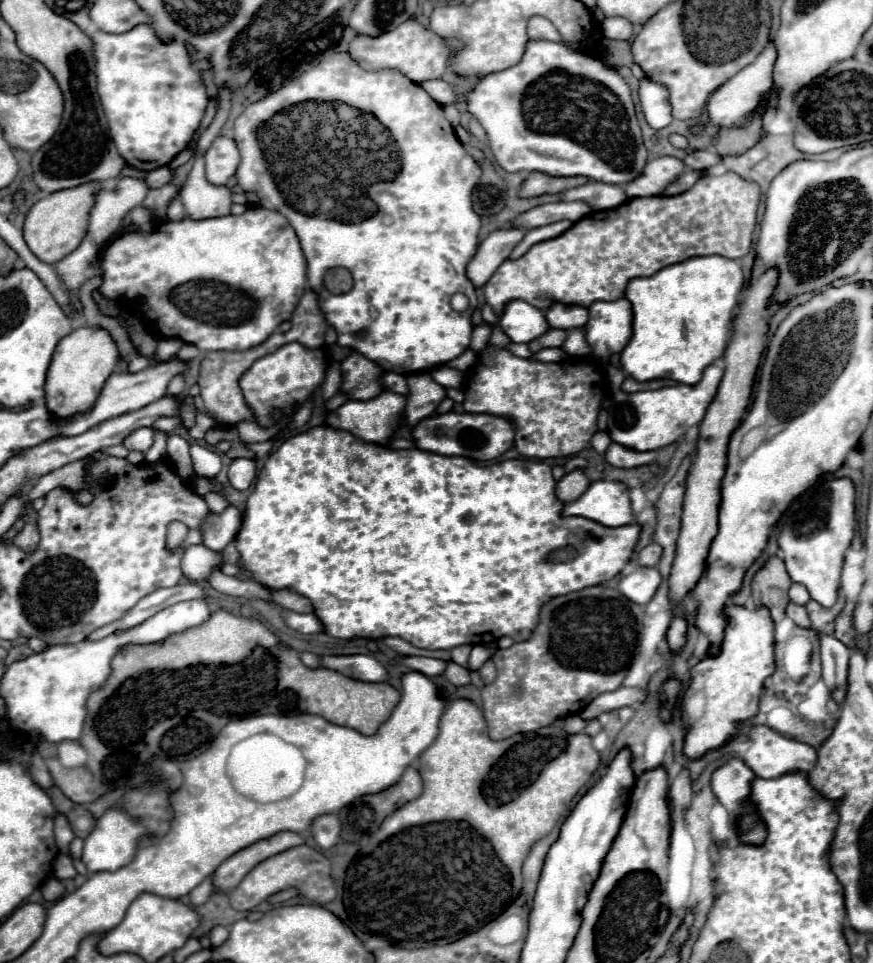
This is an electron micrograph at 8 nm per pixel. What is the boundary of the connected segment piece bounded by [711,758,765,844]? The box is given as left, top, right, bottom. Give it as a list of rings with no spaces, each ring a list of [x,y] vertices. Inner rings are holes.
[[[731,758],[713,772],[711,788],[729,810],[733,832],[747,844],[761,844],[765,840],[765,826],[757,820],[753,806],[745,800],[745,792],[749,792],[749,780],[753,780],[753,776],[755,774],[749,772],[743,760]]]

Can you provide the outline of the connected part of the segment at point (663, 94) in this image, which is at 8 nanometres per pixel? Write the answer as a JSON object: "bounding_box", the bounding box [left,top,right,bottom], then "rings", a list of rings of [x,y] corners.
{"bounding_box":[639,78,673,130],"rings":[[[643,78],[639,88],[639,98],[641,98],[645,120],[651,128],[661,130],[673,122],[669,90],[663,84],[653,82],[651,78]]]}

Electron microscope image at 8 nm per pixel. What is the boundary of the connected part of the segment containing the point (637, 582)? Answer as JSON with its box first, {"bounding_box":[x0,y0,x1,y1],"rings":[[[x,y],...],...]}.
{"bounding_box":[619,568,661,604],"rings":[[[639,568],[637,572],[623,576],[619,580],[619,592],[625,594],[635,604],[647,604],[661,584],[661,574],[657,568]]]}

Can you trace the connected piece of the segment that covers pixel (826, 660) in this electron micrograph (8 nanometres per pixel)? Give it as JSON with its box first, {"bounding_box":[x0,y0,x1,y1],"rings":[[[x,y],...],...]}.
{"bounding_box":[821,634,849,702],"rings":[[[821,634],[821,660],[823,660],[823,682],[833,692],[833,698],[841,702],[843,688],[847,682],[849,648],[835,636]]]}

